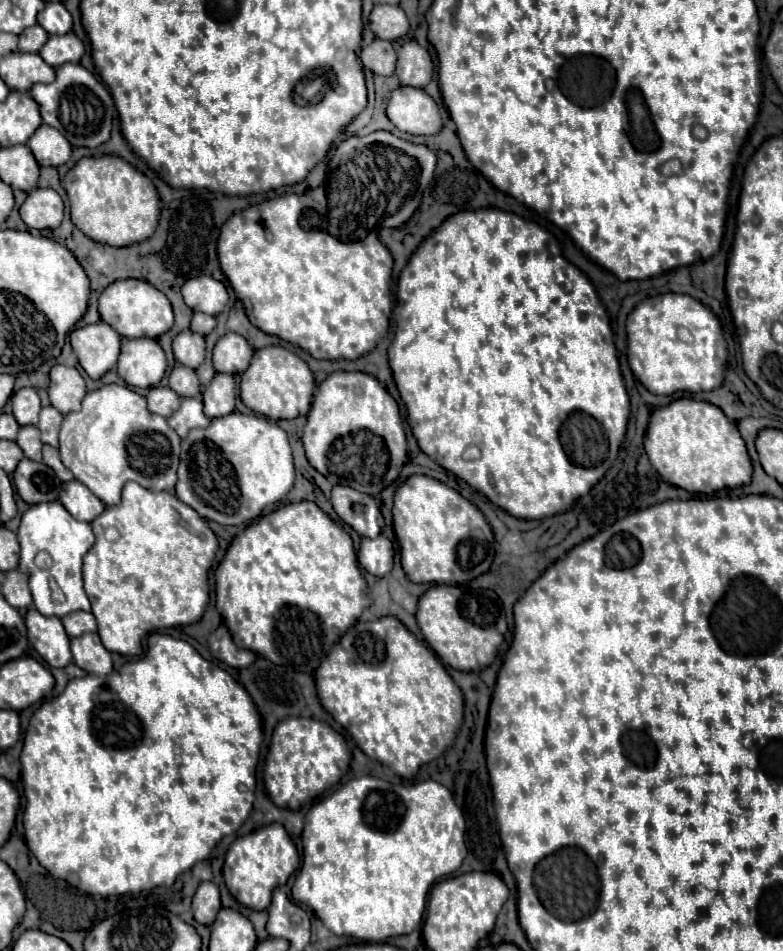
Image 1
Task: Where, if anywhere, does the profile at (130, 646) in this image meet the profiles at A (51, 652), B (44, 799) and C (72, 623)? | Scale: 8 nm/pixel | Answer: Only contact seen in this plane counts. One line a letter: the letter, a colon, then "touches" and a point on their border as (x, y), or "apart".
A: apart
B: touches (145, 641)
C: touches (95, 620)

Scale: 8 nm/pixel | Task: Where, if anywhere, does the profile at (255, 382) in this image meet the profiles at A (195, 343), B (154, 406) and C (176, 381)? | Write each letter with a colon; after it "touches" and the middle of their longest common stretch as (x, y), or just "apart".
A: apart
B: apart
C: apart

